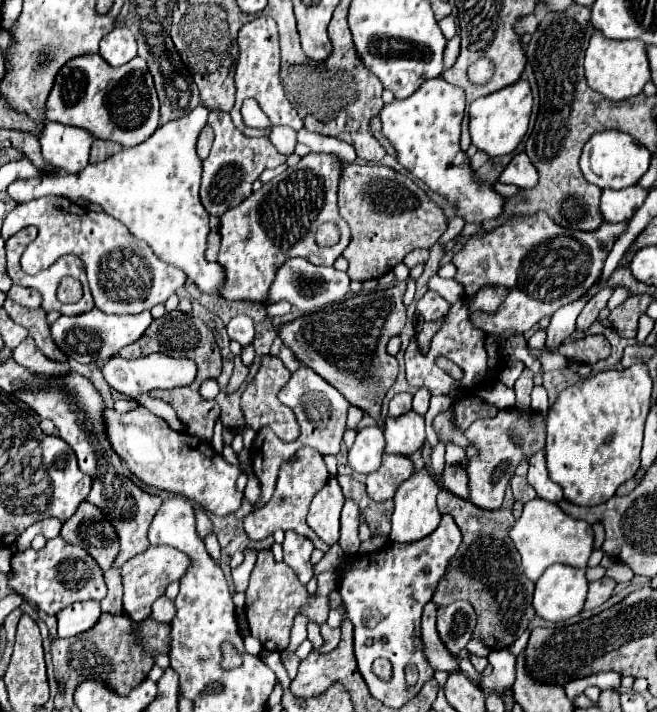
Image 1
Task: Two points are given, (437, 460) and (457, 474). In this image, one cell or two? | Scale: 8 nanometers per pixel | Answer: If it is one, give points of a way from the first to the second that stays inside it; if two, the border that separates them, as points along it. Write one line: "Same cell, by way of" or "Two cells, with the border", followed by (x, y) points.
Two cells, with the border (429, 464), (433, 467), (434, 473), (437, 473), (439, 475), (443, 471), (443, 468), (445, 467), (446, 463)

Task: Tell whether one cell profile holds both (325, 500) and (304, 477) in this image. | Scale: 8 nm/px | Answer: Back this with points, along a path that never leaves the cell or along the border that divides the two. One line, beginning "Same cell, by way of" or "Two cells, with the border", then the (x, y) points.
Two cells, with the border (330, 479), (312, 499), (306, 517), (309, 528), (330, 547)

